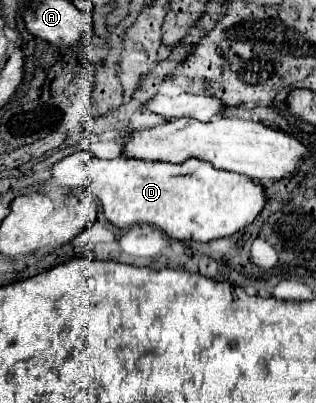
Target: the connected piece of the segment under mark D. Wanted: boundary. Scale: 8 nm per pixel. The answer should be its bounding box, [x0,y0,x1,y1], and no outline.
[51,152,265,242]

